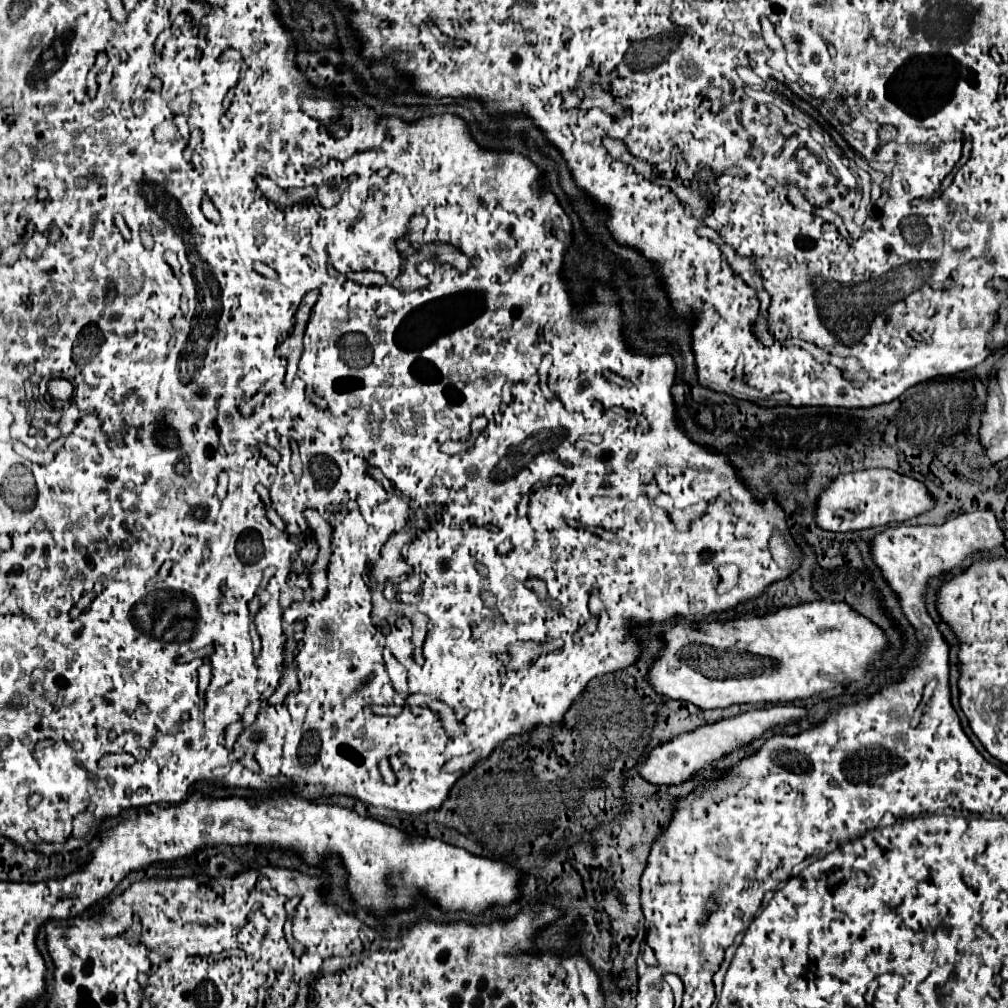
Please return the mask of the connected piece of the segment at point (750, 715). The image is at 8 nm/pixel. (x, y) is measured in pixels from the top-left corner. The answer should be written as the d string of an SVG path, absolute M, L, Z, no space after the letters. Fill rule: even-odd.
M771 705L771 707L763 707L763 709L749 709L745 713L725 717L725 719L719 719L709 725L701 725L693 731L679 733L679 735L671 737L669 741L659 743L649 753L649 757L635 769L643 779L647 779L653 785L679 785L679 783L691 779L703 765L713 763L715 759L723 757L725 753L729 753L731 749L735 749L739 745L751 743L765 729L769 729L773 725L787 725L789 721L801 719L805 715L807 715L807 711L803 707L793 707L793 705Z

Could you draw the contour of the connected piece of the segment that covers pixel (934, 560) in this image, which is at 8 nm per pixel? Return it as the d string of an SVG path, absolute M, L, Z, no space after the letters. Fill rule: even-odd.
M973 511L949 519L937 527L889 527L871 539L871 559L897 595L901 611L907 617L907 613L927 613L923 605L923 593L929 577L941 577L955 565L961 565L967 555L975 551L989 551L1003 541L1005 537L995 515L991 511Z

